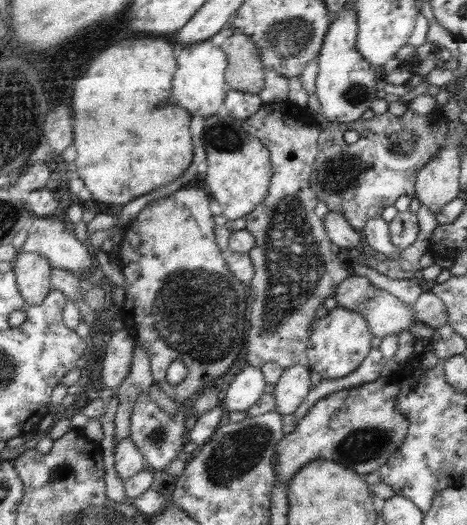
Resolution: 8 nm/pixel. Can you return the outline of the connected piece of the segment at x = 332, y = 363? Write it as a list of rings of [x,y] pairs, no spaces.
[[[337,306],[329,310],[321,320],[313,320],[311,336],[309,336],[308,358],[317,374],[321,374],[322,379],[337,380],[345,378],[353,370],[357,370],[365,357],[369,354],[371,339],[373,334],[367,326],[367,320],[343,306]]]

